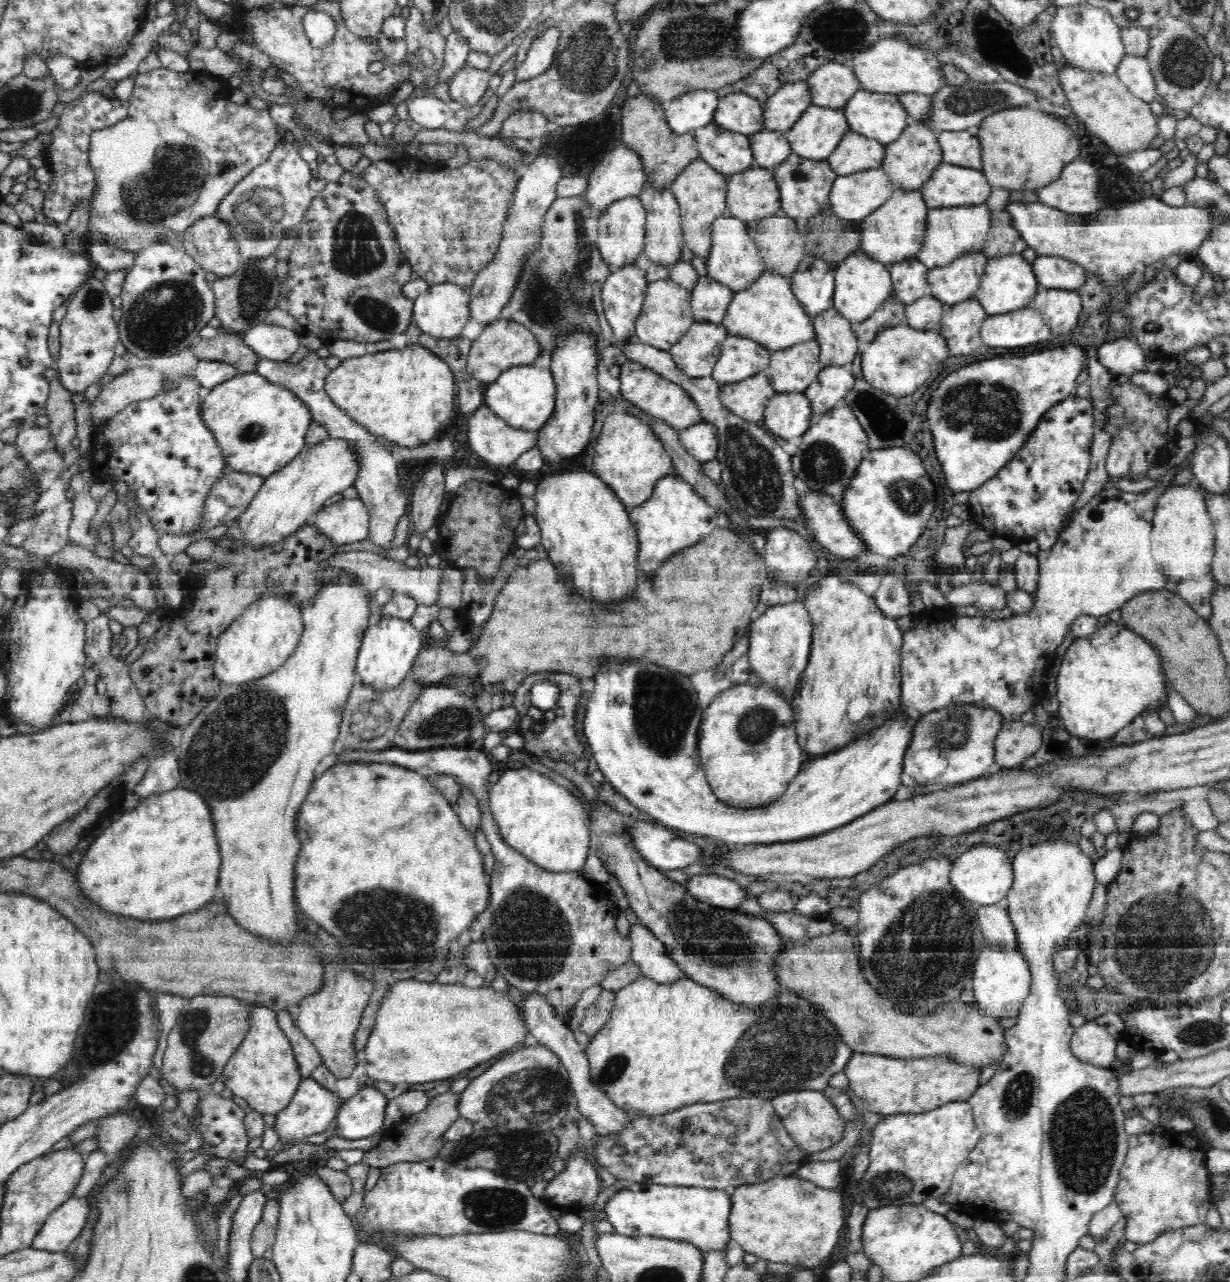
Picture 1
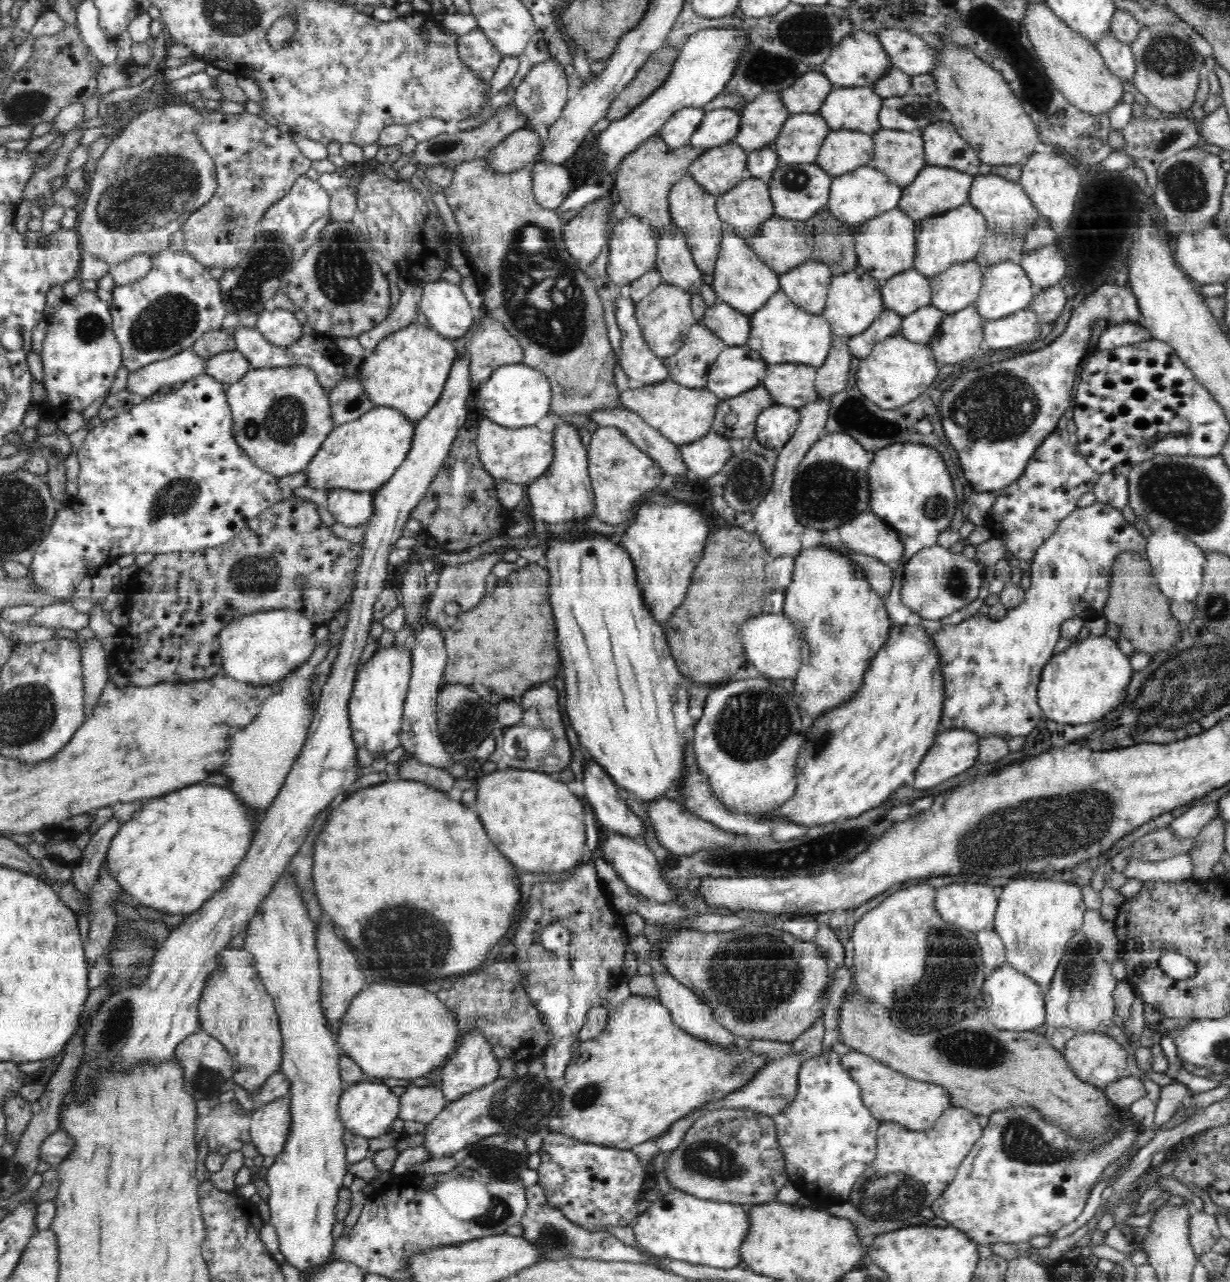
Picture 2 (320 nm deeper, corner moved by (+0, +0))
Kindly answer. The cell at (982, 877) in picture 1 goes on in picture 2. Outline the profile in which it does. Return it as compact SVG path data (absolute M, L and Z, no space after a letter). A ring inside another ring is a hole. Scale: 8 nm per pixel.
M990 884L936 886L936 910L944 922L977 933L993 926L1000 895Z

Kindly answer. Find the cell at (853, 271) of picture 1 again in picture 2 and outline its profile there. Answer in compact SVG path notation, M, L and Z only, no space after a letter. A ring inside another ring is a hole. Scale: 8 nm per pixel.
M857 264L851 271L833 275L827 296L823 318L829 323L832 332L840 339L847 339L864 332L885 312L881 283L869 275L869 272Z

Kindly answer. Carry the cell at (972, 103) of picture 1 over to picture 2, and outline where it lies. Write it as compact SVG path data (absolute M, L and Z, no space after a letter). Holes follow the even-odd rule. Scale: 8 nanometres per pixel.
M913 95L883 98L879 112L879 125L886 130L910 132L922 130L926 125L950 120L951 114L935 97Z

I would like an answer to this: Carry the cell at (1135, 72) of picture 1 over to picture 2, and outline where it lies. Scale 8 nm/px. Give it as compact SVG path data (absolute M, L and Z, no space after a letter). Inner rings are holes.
M1106 32L1095 44L1095 47L1105 60L1106 66L1123 81L1132 81L1136 72L1136 63L1131 46L1120 42L1114 34Z

